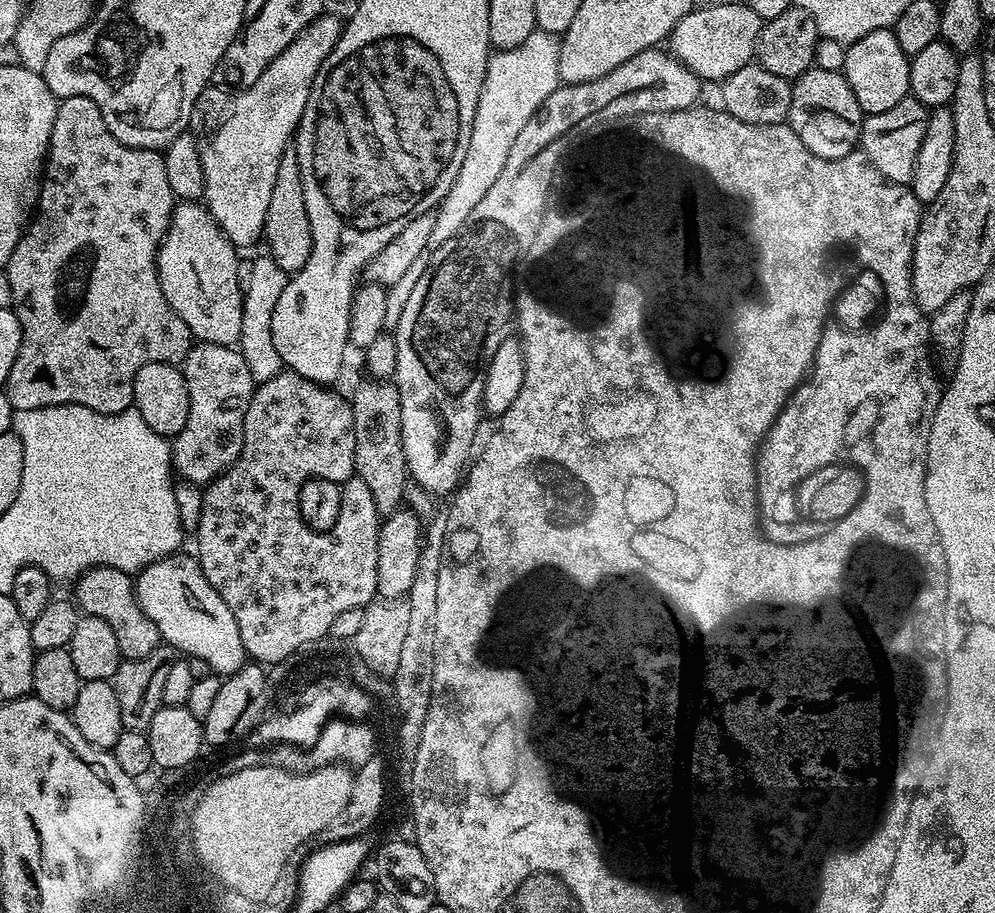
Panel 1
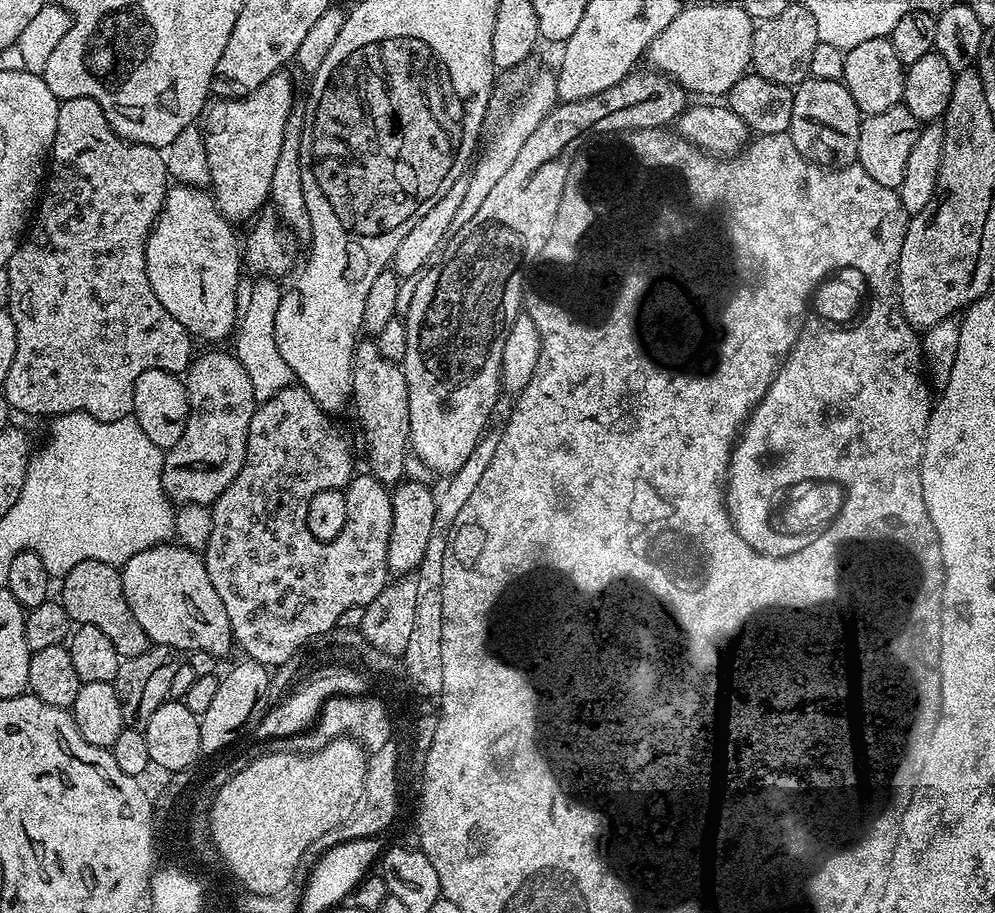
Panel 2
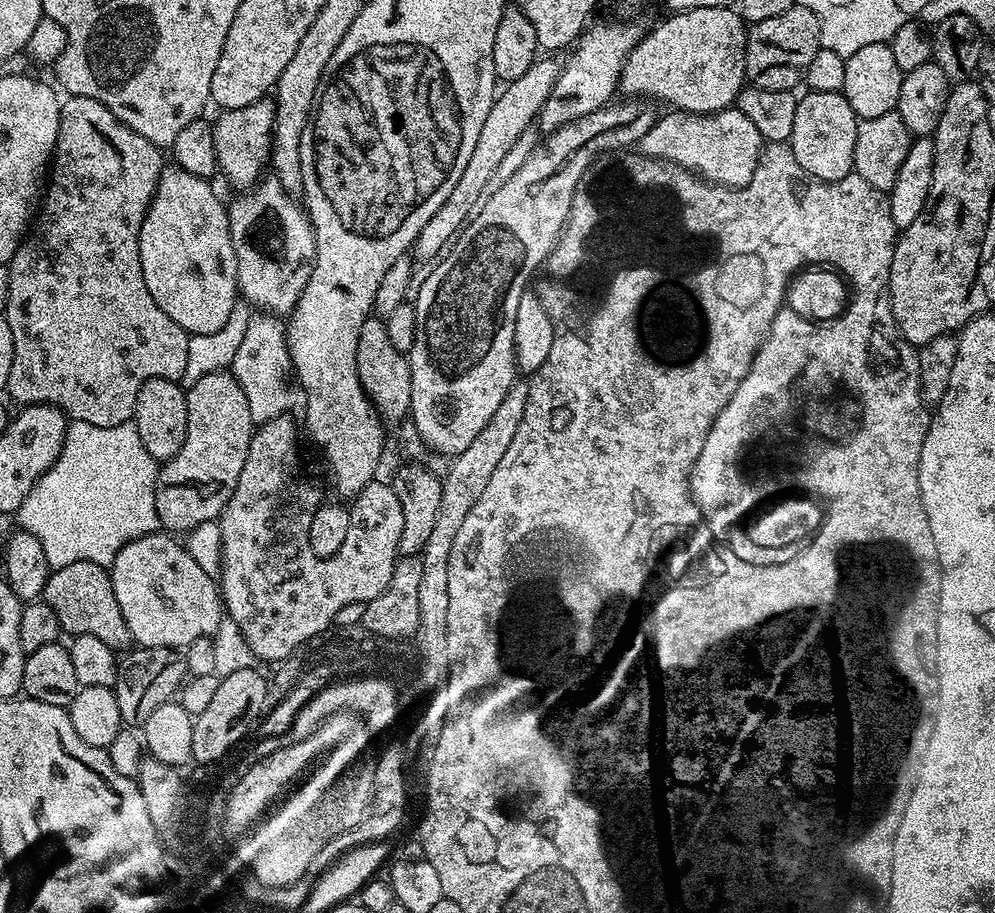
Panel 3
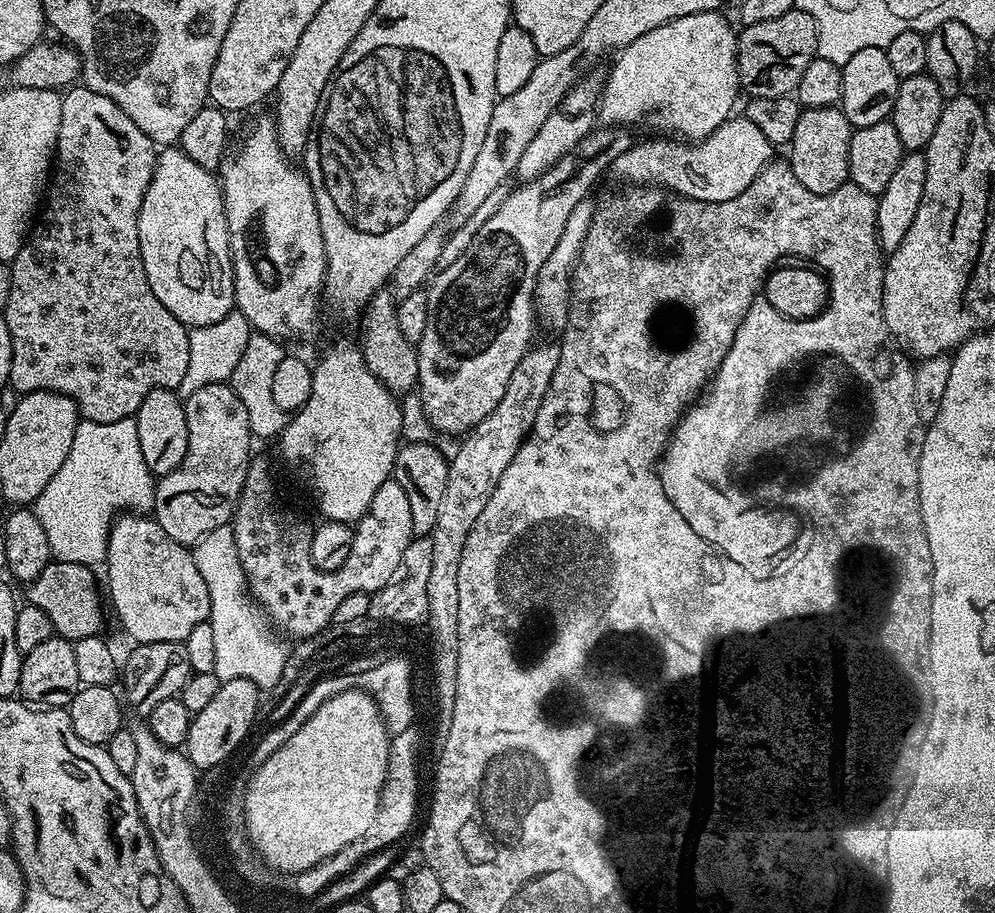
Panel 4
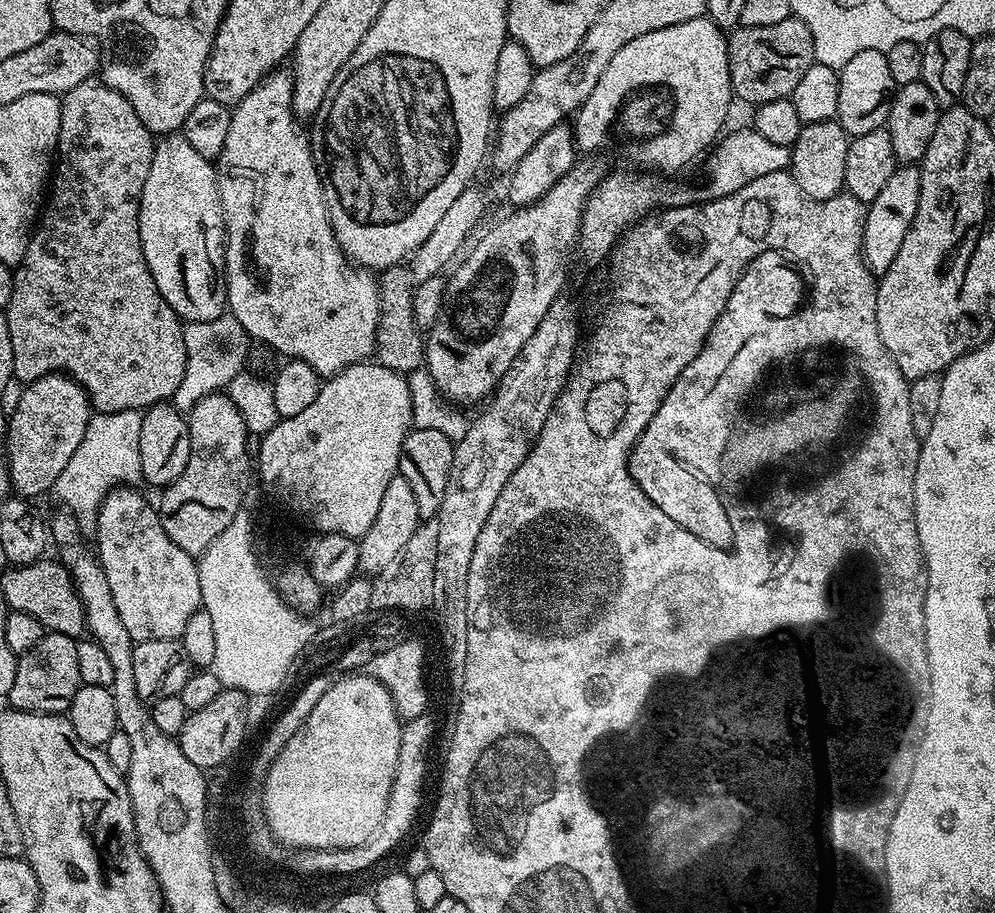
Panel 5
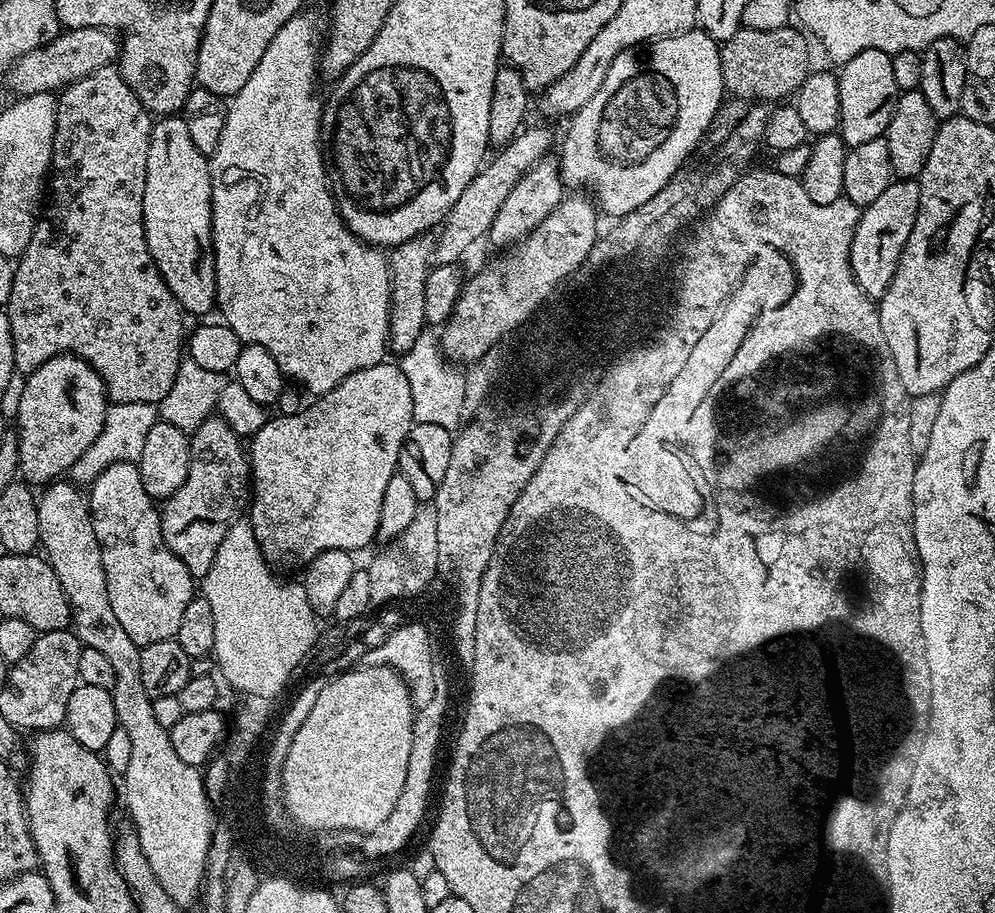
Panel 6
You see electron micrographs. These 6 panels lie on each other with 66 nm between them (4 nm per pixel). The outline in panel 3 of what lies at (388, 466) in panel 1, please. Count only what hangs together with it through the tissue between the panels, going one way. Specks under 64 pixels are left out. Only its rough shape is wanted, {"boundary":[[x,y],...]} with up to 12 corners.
{"boundary":[[383,319],[362,322],[356,369],[388,426],[412,410],[407,355]]}

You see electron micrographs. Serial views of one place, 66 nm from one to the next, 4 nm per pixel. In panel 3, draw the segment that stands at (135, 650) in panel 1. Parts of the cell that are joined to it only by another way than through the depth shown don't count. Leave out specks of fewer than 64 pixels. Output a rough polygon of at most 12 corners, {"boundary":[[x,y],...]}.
{"boundary":[[51,569],[42,599],[65,633],[133,643],[109,569]]}

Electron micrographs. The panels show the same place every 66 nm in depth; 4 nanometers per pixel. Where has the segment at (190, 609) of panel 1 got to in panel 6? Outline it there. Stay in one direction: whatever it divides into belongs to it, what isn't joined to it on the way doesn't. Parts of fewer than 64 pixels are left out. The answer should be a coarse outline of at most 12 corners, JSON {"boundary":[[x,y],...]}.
{"boundary":[[135,463],[87,489],[118,622],[175,637],[194,577]]}

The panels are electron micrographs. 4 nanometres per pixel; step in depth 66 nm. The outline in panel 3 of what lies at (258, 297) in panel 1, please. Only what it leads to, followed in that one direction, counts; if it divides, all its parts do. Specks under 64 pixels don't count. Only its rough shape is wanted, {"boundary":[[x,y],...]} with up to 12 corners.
{"boundary":[[255,313],[230,372],[253,423],[283,413],[287,337]]}

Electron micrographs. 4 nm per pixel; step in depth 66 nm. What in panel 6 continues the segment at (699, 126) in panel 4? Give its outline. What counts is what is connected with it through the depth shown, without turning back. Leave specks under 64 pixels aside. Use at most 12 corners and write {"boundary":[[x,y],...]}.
{"boundary":[[703,30],[622,50],[571,117],[560,179],[648,204],[725,99]]}

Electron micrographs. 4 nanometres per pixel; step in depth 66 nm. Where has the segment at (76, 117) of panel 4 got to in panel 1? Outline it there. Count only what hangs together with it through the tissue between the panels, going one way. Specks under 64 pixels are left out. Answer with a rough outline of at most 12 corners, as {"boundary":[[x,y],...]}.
{"boundary":[[57,103],[6,269],[16,412],[133,407],[194,337],[164,158]]}

